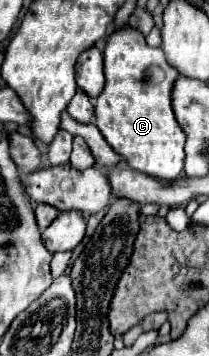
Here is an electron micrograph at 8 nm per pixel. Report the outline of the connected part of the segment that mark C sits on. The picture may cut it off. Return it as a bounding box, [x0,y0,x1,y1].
[96,28,184,180]

